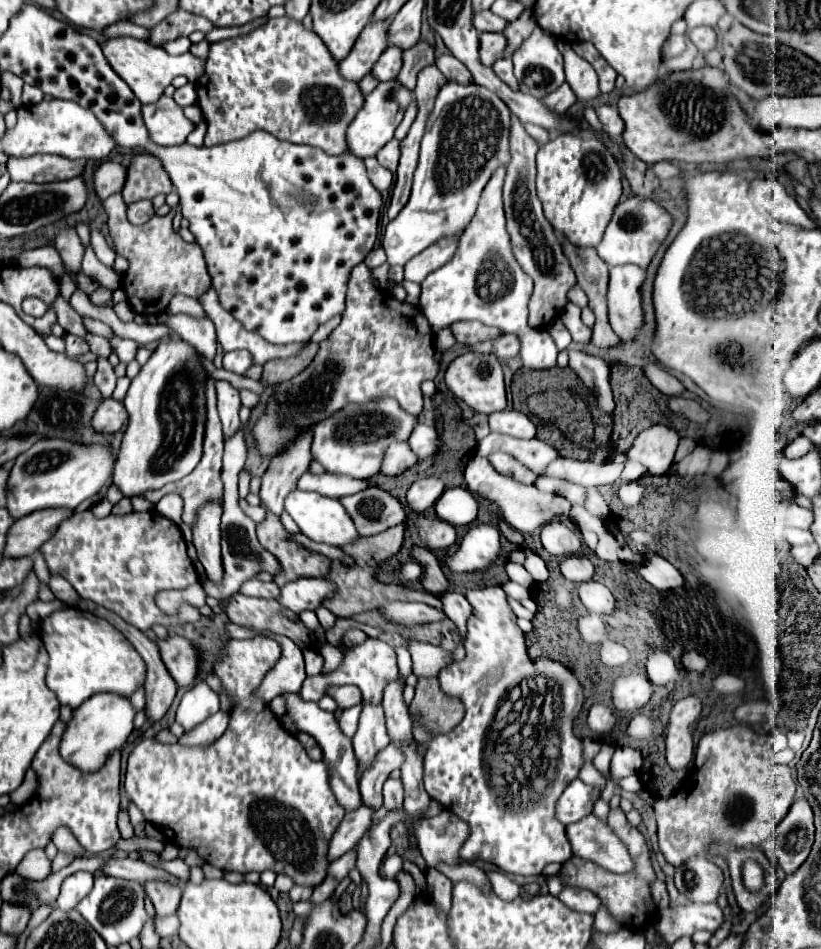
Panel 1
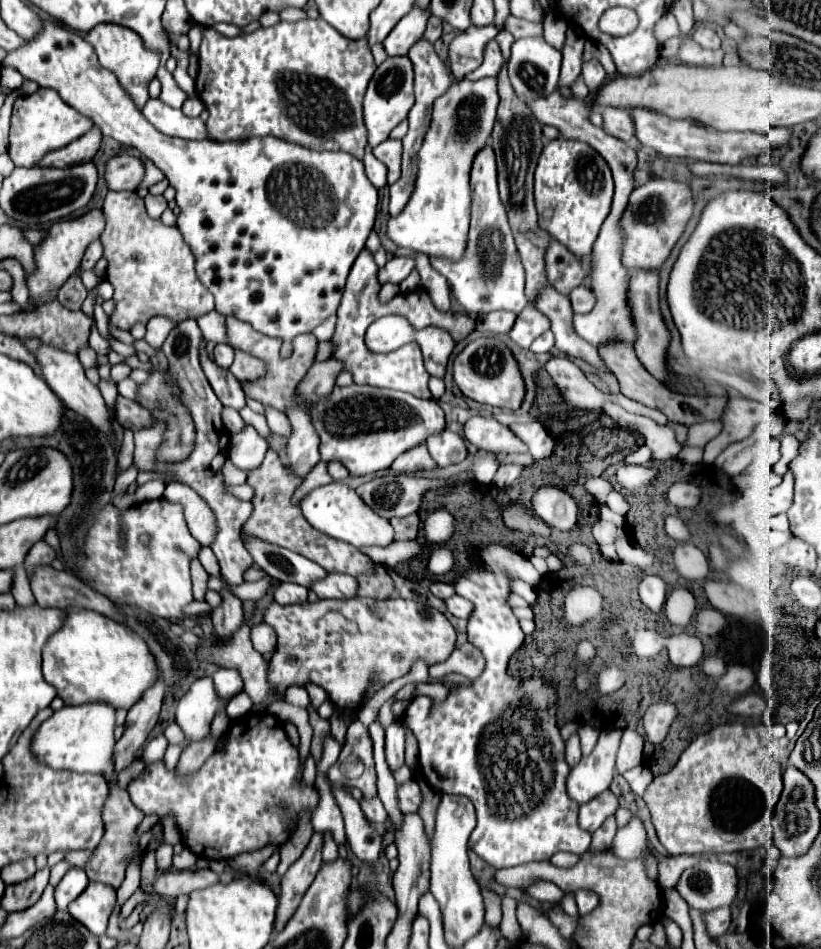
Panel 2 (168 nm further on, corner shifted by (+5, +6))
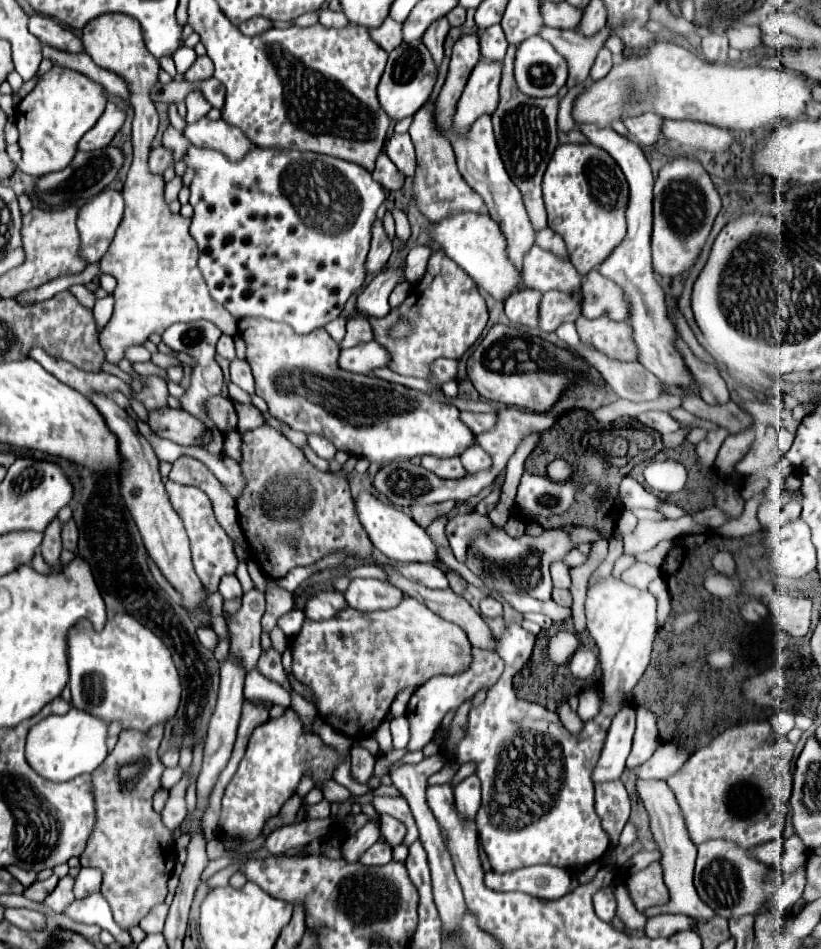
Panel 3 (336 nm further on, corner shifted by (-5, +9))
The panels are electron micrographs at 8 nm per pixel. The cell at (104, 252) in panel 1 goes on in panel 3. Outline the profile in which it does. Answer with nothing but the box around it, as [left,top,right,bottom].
[69,285,96,309]

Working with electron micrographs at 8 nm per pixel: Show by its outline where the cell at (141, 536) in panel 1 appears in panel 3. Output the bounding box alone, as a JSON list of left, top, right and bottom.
[165,480,239,592]

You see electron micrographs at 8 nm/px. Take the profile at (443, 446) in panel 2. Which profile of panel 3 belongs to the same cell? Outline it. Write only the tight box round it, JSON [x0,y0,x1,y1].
[461,446,491,472]

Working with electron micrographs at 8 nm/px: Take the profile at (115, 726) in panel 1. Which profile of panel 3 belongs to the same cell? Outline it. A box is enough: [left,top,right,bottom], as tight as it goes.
[25,708,109,782]

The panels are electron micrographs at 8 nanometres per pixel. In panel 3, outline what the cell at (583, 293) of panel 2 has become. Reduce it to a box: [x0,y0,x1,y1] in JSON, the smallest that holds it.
[583,270,629,318]

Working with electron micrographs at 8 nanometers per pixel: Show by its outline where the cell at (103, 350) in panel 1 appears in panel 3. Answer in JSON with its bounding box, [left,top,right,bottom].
[135,362,169,382]

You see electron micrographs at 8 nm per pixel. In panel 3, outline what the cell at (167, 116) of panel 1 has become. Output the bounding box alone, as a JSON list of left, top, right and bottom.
[183,118,255,160]

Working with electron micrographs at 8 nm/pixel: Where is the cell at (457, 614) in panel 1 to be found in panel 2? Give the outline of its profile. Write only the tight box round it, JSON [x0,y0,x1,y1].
[431,583,455,599]

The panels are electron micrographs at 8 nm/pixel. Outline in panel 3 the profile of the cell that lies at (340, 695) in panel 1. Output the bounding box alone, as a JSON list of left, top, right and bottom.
[291,596,471,738]

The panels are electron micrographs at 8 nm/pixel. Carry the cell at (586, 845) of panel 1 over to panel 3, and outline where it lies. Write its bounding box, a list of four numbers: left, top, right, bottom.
[595,780,631,846]

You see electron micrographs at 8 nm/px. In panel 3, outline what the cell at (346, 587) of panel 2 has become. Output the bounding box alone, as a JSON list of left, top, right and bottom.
[345,578,403,612]

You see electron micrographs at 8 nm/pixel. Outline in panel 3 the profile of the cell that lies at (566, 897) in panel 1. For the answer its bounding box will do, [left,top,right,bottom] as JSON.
[593,888,615,922]

